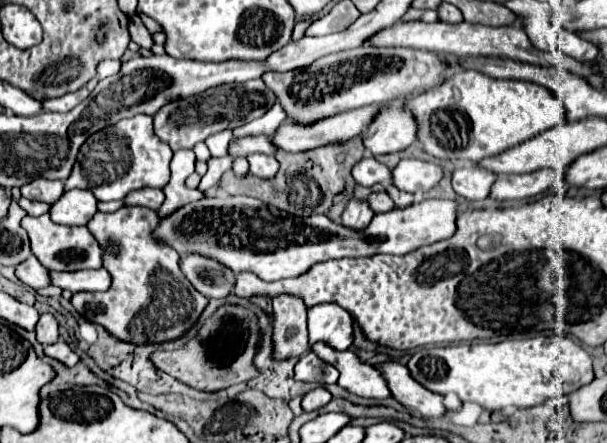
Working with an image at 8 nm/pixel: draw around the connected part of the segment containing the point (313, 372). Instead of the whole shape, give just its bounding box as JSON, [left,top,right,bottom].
[296,352,338,384]

